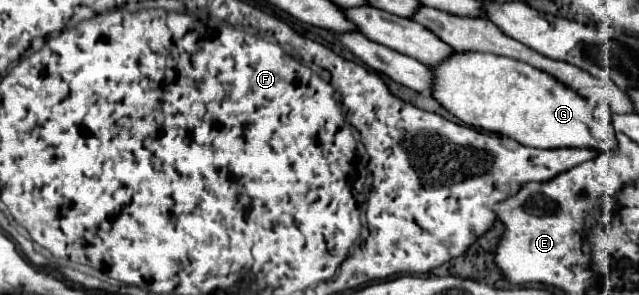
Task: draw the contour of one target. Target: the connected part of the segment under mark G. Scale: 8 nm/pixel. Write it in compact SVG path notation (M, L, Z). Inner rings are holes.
M458 52L444 64L432 66L432 70L432 96L468 126L506 134L532 148L590 148L600 152L618 148L608 104L590 104L574 90L564 88L554 76L526 62L480 52ZM598 112L604 112L604 120L598 118Z

